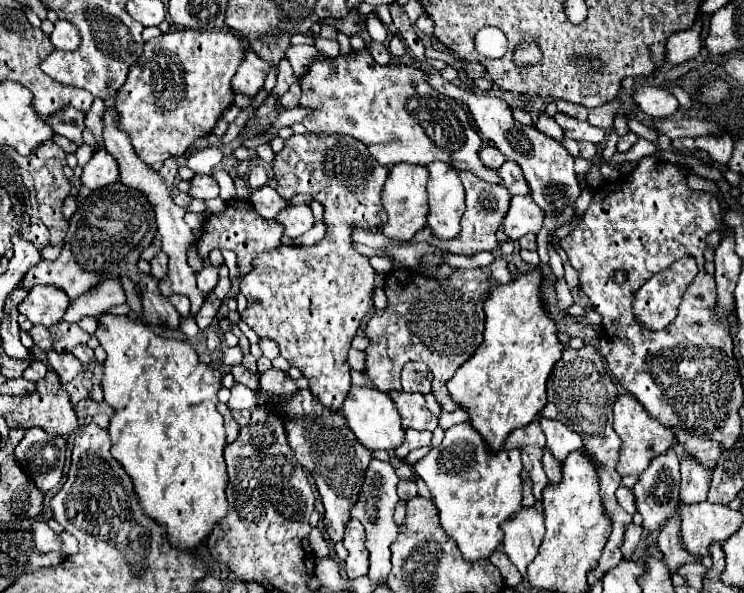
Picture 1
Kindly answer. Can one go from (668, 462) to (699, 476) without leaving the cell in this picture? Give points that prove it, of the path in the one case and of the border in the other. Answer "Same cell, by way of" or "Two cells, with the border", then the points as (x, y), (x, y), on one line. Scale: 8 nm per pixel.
Two cells, with the border (679, 505), (679, 491), (681, 484), (681, 474), (679, 471), (680, 452)

